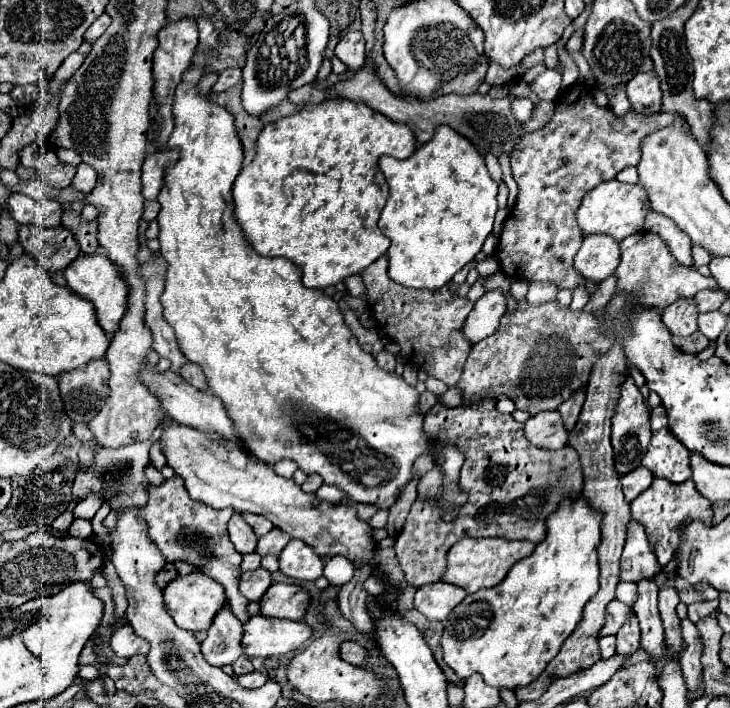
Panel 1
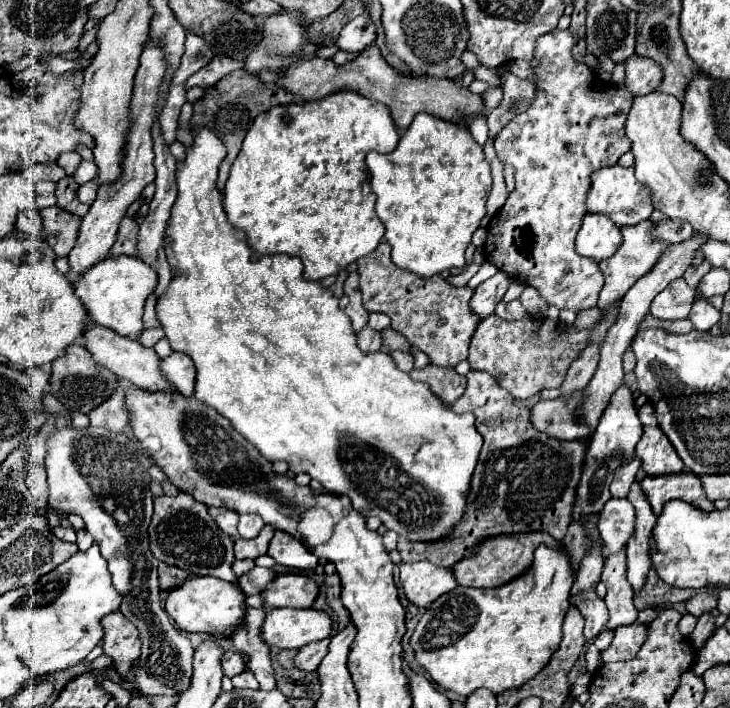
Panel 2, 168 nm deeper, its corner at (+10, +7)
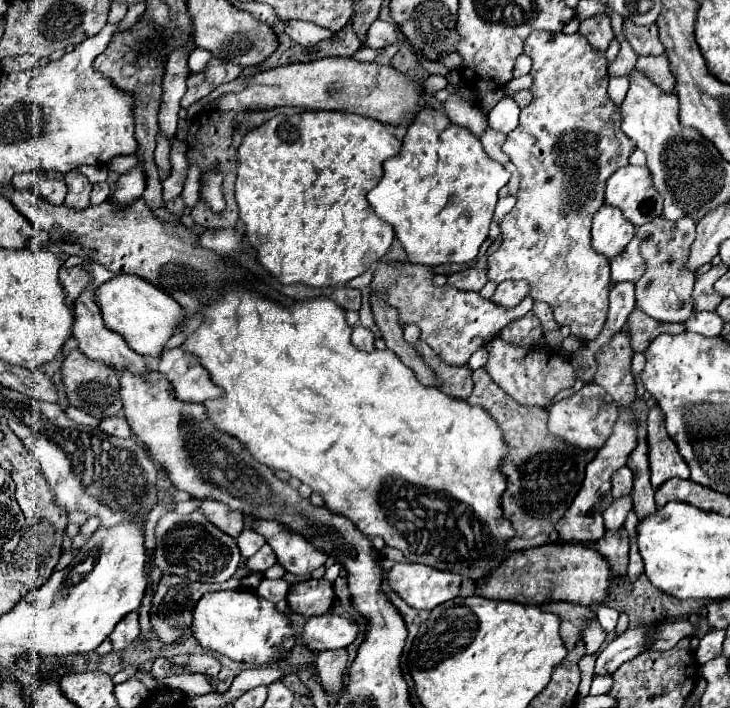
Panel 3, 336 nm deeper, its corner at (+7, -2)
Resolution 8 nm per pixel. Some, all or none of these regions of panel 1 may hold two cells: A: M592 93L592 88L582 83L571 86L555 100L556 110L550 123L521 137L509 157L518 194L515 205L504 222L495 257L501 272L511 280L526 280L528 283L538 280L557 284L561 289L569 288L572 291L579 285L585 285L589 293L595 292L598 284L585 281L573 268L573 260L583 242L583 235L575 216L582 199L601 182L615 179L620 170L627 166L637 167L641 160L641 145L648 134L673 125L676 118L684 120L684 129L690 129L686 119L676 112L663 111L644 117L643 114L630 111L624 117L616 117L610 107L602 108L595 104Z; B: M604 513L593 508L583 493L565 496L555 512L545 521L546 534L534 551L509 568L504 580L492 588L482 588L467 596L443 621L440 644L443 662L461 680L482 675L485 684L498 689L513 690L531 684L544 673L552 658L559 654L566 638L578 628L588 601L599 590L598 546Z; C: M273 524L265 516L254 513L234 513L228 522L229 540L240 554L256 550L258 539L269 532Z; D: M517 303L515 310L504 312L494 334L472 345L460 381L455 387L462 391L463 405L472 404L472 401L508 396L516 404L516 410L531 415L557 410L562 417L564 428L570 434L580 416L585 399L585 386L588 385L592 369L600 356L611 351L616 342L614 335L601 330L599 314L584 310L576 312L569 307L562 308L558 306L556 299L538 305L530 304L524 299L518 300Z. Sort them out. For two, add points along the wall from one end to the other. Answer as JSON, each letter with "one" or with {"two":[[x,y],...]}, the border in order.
{"A":"one","B":"one","C":{"two":[[241,513],[242,519],[259,536]]},"D":{"two":[[584,388],[581,387],[569,396],[557,409]]}}

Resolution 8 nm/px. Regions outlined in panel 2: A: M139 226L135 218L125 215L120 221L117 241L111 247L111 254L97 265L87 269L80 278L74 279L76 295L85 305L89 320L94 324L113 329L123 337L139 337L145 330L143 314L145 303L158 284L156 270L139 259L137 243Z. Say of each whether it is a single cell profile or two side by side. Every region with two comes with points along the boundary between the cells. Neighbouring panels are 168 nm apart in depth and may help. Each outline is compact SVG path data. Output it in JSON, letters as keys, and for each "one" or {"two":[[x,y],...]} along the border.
{"A":{"two":[[110,255],[126,254],[137,256]]}}

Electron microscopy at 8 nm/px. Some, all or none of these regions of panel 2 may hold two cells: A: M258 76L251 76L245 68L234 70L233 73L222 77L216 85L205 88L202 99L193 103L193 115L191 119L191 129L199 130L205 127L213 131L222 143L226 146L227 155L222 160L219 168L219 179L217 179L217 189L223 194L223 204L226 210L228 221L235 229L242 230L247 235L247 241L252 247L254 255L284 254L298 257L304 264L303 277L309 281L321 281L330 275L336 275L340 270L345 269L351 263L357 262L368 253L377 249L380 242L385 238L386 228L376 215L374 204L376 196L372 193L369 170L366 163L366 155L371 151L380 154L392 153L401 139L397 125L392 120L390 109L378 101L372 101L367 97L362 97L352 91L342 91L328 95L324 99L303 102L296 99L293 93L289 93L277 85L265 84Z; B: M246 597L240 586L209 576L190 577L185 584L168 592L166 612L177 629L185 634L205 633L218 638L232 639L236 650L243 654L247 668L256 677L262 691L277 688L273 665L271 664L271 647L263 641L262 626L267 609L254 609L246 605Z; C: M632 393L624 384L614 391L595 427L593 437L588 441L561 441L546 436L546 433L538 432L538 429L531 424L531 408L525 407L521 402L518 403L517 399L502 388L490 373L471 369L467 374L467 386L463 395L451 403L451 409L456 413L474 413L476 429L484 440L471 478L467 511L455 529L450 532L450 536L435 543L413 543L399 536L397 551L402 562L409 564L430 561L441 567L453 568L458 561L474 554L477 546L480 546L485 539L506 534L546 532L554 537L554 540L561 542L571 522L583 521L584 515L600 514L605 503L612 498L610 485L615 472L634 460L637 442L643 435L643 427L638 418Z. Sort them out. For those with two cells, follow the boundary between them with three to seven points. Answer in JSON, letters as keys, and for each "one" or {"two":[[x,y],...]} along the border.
{"A":{"two":[[296,100],[287,104],[271,106],[260,112],[253,119],[230,167],[223,193]]},"B":{"two":[[247,606],[245,621],[231,638]]},"C":{"two":[[588,441],[573,500],[571,513],[573,520]]}}

